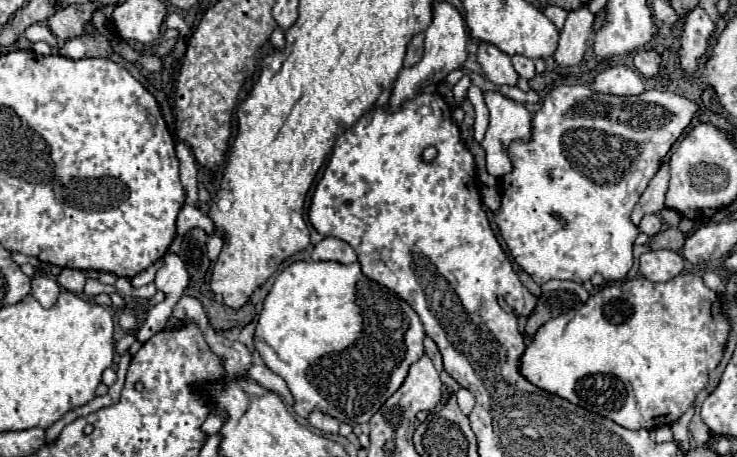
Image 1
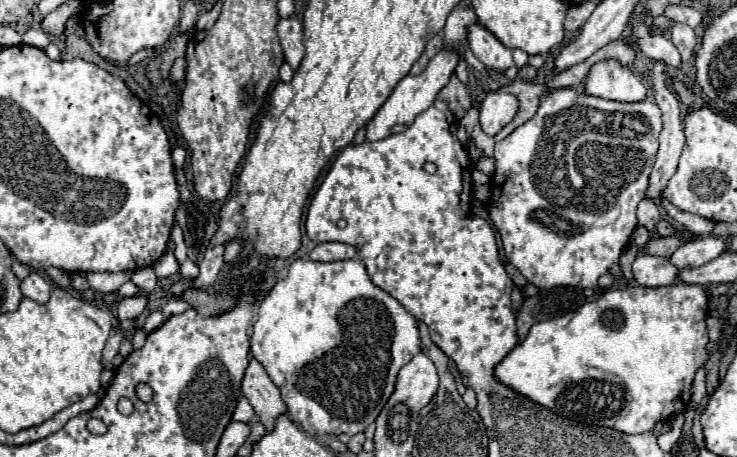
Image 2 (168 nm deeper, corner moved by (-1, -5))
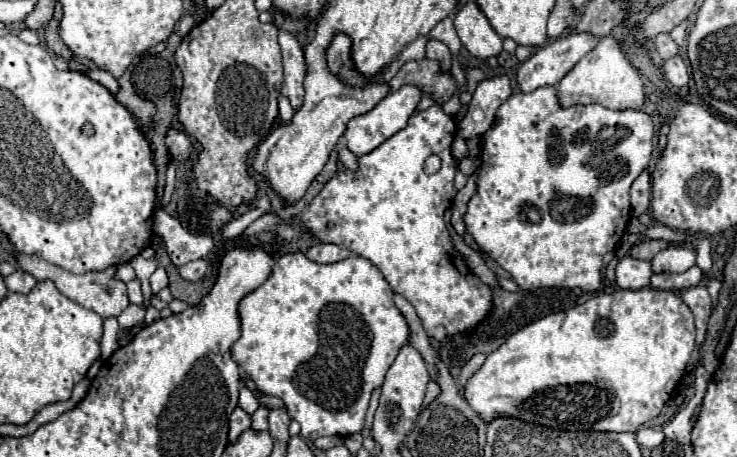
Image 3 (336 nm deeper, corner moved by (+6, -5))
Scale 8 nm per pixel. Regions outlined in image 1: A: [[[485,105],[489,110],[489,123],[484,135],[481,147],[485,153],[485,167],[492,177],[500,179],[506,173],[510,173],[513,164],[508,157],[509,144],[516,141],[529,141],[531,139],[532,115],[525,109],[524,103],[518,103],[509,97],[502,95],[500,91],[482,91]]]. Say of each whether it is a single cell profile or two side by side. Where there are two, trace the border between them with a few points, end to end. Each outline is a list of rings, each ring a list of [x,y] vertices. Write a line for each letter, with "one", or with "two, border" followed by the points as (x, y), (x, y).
A: one

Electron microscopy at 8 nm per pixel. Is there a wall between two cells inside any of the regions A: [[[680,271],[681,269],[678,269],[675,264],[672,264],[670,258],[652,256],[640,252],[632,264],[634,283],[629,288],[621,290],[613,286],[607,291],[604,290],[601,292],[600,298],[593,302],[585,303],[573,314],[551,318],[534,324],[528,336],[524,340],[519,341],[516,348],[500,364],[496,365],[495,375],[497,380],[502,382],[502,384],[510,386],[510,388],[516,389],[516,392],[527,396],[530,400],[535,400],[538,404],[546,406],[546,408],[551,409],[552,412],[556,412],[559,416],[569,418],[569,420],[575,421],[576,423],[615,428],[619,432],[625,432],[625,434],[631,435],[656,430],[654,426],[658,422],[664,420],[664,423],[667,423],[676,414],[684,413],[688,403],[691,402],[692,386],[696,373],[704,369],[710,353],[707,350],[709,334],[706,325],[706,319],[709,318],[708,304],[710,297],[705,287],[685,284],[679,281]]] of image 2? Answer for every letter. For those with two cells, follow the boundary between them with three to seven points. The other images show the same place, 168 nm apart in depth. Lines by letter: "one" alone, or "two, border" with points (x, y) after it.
A: two, border (678, 281), (676, 280), (669, 285), (654, 287), (633, 283)

